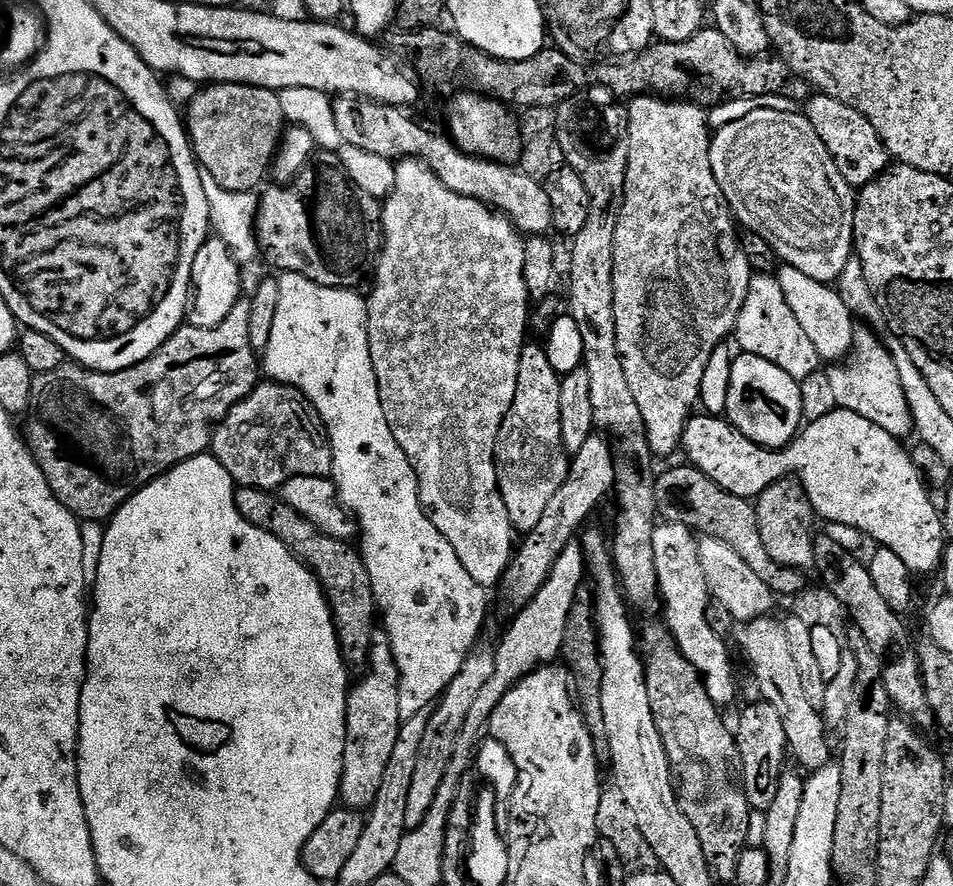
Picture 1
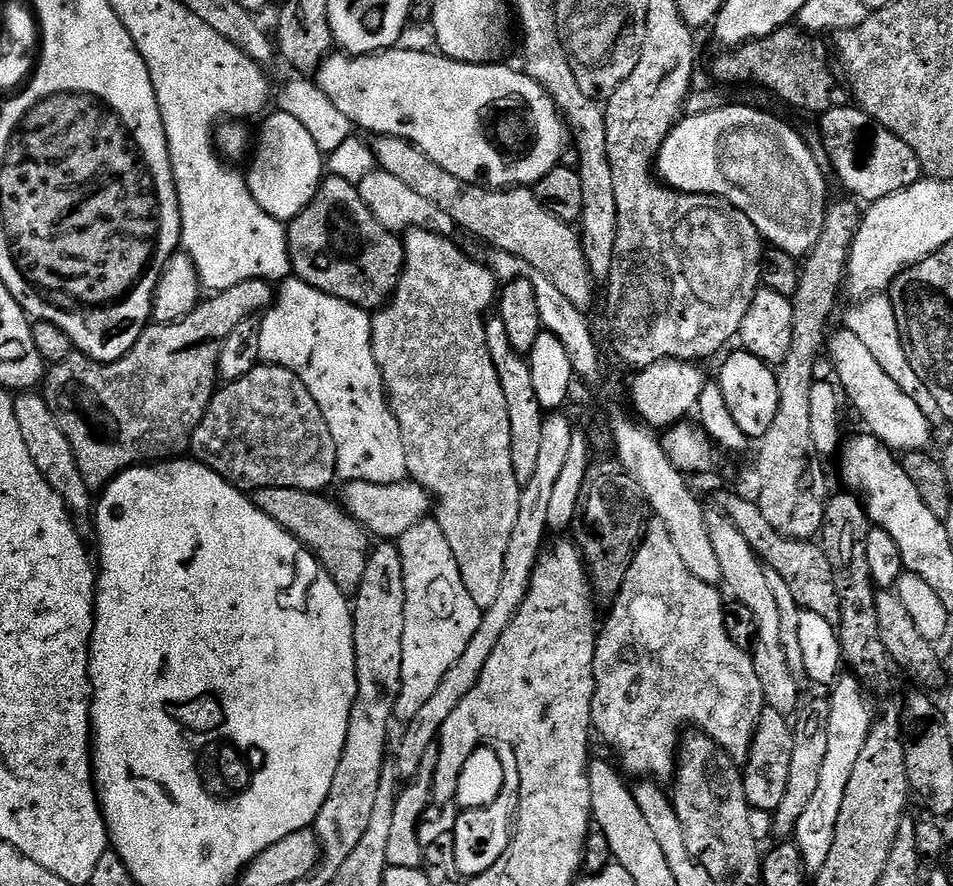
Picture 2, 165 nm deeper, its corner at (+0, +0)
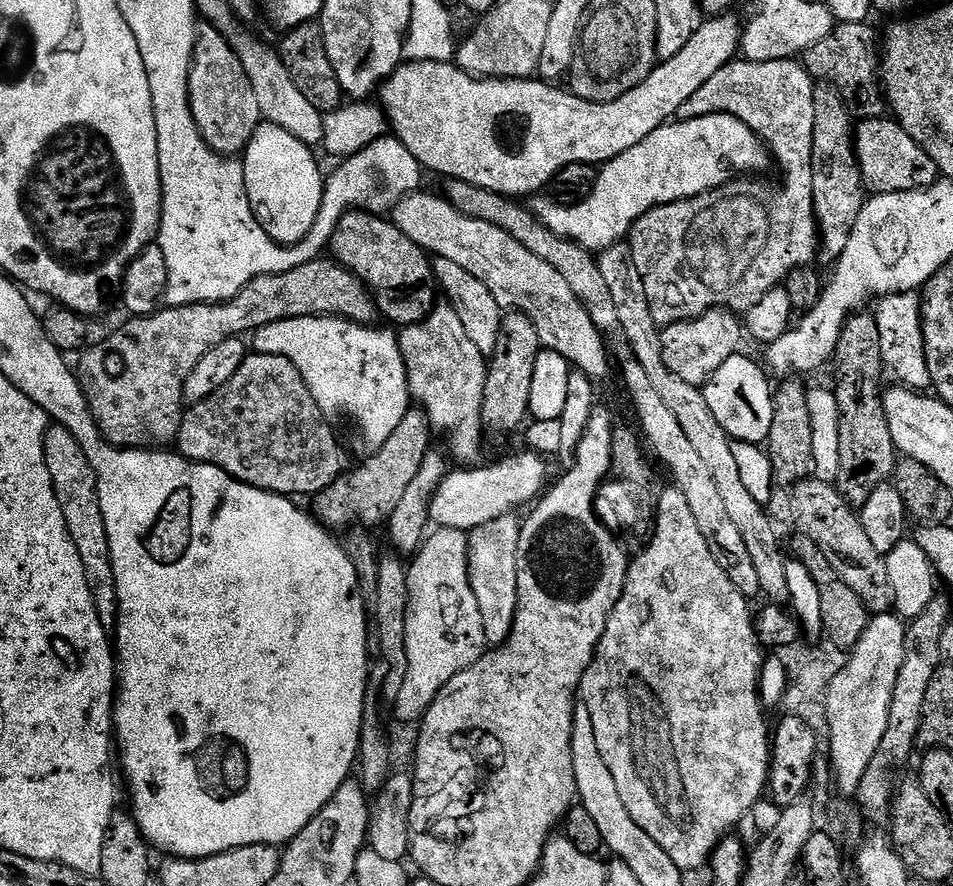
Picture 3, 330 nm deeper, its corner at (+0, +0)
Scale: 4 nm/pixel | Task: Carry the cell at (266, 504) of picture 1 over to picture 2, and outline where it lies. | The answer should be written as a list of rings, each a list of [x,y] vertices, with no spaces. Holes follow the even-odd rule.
[[[286,486],[259,488],[256,492],[251,493],[250,499],[258,510],[262,510],[270,518],[274,518],[274,522],[278,522],[278,526],[285,528],[299,544],[303,544],[308,551],[316,555],[321,566],[328,571],[332,581],[344,591],[345,596],[349,598],[355,597],[358,586],[362,586],[362,578],[366,571],[370,553],[370,543],[368,544],[370,534],[353,516],[345,512],[343,504],[337,502],[333,497],[332,501],[328,494],[294,490]]]

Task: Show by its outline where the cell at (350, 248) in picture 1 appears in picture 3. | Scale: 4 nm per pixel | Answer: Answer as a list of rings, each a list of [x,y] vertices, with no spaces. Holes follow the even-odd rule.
[[[349,210],[334,230],[330,252],[337,264],[349,268],[364,283],[376,302],[377,313],[396,324],[392,326],[422,322],[438,303],[438,285],[432,275],[429,253],[410,242],[383,215]]]

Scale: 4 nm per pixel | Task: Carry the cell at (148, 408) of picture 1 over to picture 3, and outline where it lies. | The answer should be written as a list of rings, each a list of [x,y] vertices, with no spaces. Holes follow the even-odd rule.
[[[332,258],[311,260],[282,274],[256,276],[238,295],[223,300],[221,304],[187,304],[181,308],[164,306],[149,316],[125,319],[125,324],[112,336],[113,350],[124,356],[124,373],[121,376],[111,376],[108,373],[108,368],[104,365],[104,352],[100,348],[89,346],[78,356],[78,379],[100,433],[108,443],[117,448],[167,449],[180,433],[180,424],[184,420],[184,383],[186,378],[190,378],[190,370],[198,366],[198,361],[202,354],[206,354],[206,350],[214,350],[218,342],[226,342],[226,338],[231,336],[243,337],[244,332],[251,333],[274,322],[307,316],[339,316],[341,320],[352,320],[355,324],[369,326],[375,325],[378,320],[372,293],[349,268],[337,264]]]

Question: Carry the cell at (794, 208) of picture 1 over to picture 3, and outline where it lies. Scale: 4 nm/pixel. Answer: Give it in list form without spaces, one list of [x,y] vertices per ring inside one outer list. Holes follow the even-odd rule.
[[[712,110],[709,116],[696,116],[693,120],[684,119],[662,125],[658,130],[654,130],[654,134],[650,134],[650,138],[642,138],[638,146],[626,150],[626,154],[618,154],[618,158],[609,160],[597,171],[594,190],[582,202],[557,204],[551,198],[536,198],[531,201],[533,204],[530,204],[530,211],[554,234],[574,241],[588,252],[599,254],[610,246],[621,243],[631,233],[636,220],[645,216],[657,204],[688,200],[691,196],[707,192],[710,188],[719,188],[741,174],[764,172],[768,164],[770,168],[768,145],[754,130],[750,130],[750,126],[744,124],[739,115],[728,110]]]

